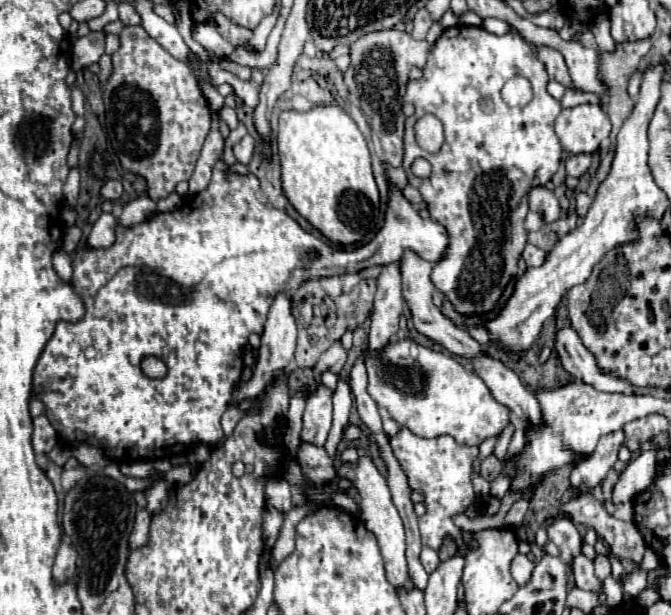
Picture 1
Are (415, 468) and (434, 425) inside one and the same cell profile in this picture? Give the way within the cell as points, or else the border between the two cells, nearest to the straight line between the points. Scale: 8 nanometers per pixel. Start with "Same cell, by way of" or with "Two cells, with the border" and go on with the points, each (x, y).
Two cells, with the border (401, 427), (407, 427), (414, 435), (419, 435), (420, 437), (434, 438), (440, 435), (451, 435), (460, 445), (476, 446), (479, 448)

